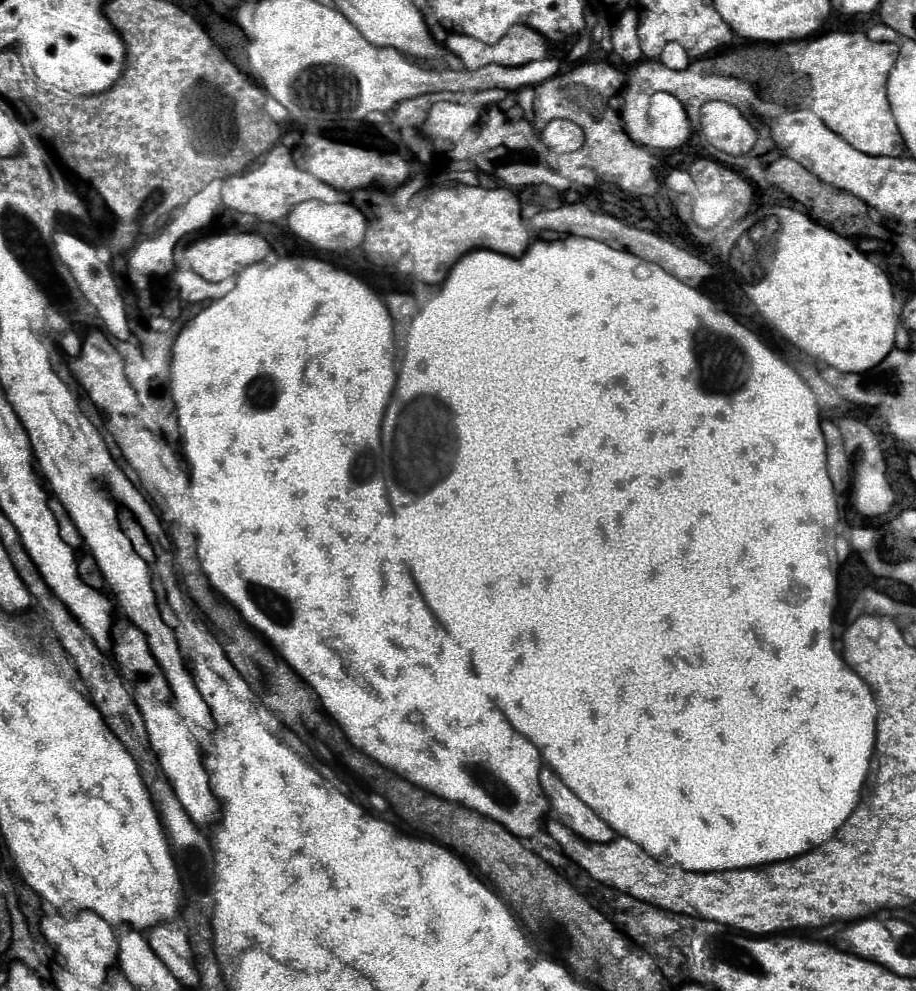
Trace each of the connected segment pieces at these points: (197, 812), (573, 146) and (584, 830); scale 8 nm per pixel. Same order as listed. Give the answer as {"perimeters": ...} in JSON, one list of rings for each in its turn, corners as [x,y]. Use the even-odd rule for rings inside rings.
{"perimeters":[[[[123,616],[115,618],[111,624],[111,656],[125,682],[133,688],[133,698],[143,714],[145,728],[149,732],[149,744],[165,776],[175,788],[175,794],[179,796],[181,804],[197,824],[209,824],[219,816],[219,804],[207,786],[207,774],[201,766],[201,744],[195,736],[191,736],[185,718],[175,708],[175,700],[167,684],[167,678],[159,668],[157,660],[151,656],[145,634],[131,620]]],[[[551,120],[541,130],[543,142],[557,154],[573,152],[583,144],[583,130],[571,120]]],[[[545,768],[541,772],[541,784],[561,824],[569,826],[573,832],[577,832],[589,842],[605,844],[615,838],[615,832],[583,800],[579,800],[551,770]]]]}

